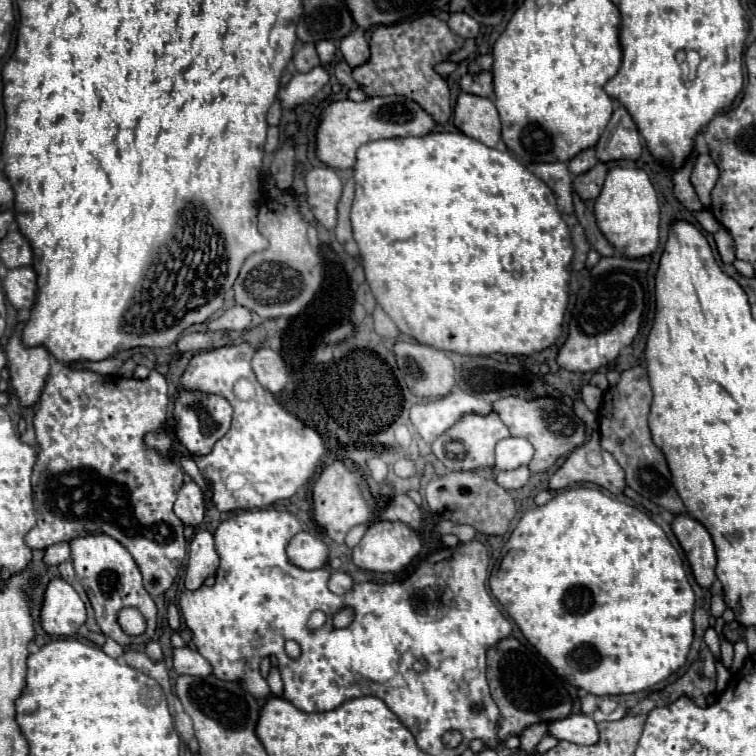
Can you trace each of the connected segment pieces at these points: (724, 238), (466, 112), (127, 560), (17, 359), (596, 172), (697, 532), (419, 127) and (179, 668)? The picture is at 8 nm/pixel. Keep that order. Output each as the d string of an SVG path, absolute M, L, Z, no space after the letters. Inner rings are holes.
M721 227L713 237L715 237L717 251L719 251L719 255L721 255L721 261L723 261L723 263L733 263L733 259L735 259L735 249L733 249L733 239L731 239L729 231Z
M461 93L457 97L453 123L465 135L485 143L487 147L495 147L501 139L501 121L499 113L491 99Z
M87 535L87 537L77 537L71 543L71 559L73 559L73 567L77 573L79 583L83 585L83 589L87 591L87 597L91 601L91 607L95 611L95 621L101 627L103 635L115 639L121 647L139 647L143 643L147 643L157 627L157 607L153 597L145 591L143 583L141 583L141 573L137 563L133 561L131 553L115 539L111 539L109 535ZM123 607L135 607L141 611L141 615L145 617L147 629L143 635L127 635L119 623L117 623L117 613Z
M23 323L15 327L7 343L9 382L20 407L34 408L49 377L51 355L43 347L25 347L21 343L21 327Z
M597 163L591 171L583 173L583 175L577 175L573 179L573 189L575 193L583 199L583 201L589 201L589 199L597 199L603 183L605 183L605 175L609 171L609 165L605 163Z
M689 515L675 517L673 533L685 551L695 581L703 589L709 589L711 583L715 581L715 563L717 563L711 535L699 521L691 519Z
M403 95L389 97L367 97L365 101L335 101L323 109L317 125L317 159L333 169L351 169L355 165L355 153L361 145L377 139L405 137L405 135L427 135L433 131L433 119L413 101Z
M189 647L173 649L173 669L179 675L209 675L211 665L195 651Z

